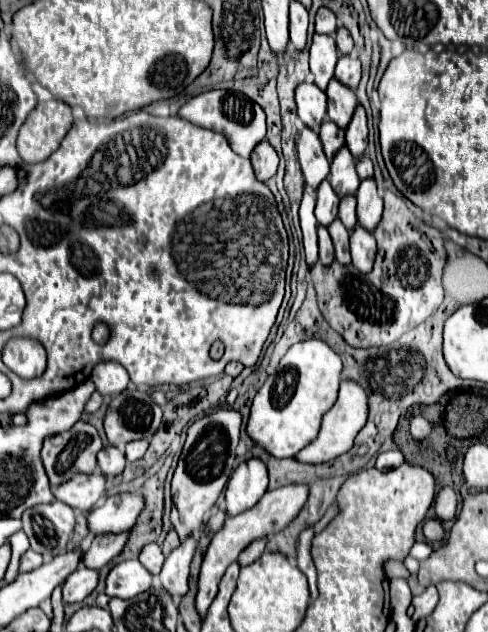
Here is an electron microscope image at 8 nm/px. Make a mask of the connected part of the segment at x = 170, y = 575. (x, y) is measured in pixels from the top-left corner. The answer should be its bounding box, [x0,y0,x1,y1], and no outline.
[161,536,195,598]

